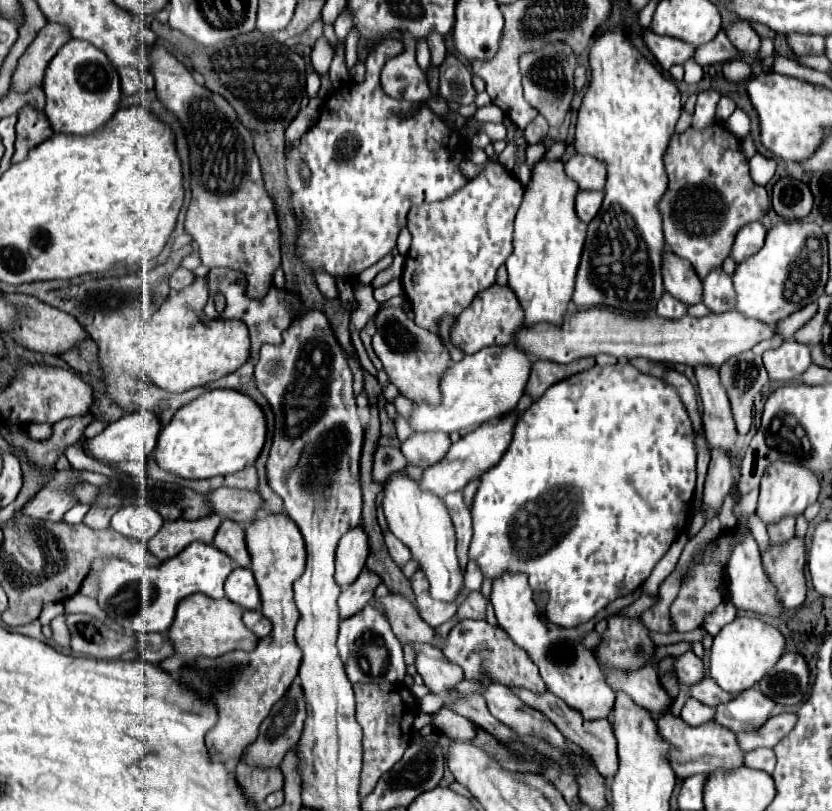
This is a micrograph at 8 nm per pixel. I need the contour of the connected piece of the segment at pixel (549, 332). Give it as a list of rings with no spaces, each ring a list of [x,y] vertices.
[[[586,308],[578,310],[574,314],[566,312],[562,318],[562,324],[558,328],[550,328],[550,324],[538,324],[538,328],[520,328],[514,334],[512,346],[518,350],[526,352],[530,358],[544,358],[552,360],[558,364],[568,364],[572,360],[584,358],[584,356],[598,356],[602,352],[612,354],[616,358],[648,358],[656,362],[672,362],[672,364],[710,364],[710,366],[722,366],[728,358],[738,356],[740,352],[750,350],[754,344],[758,344],[764,338],[772,338],[776,334],[776,326],[772,324],[762,324],[760,320],[746,318],[740,312],[724,312],[724,314],[708,314],[704,318],[692,318],[692,316],[682,316],[682,320],[662,320],[660,316],[650,316],[650,318],[638,318],[638,316],[624,316],[618,312],[612,312],[608,308]]]

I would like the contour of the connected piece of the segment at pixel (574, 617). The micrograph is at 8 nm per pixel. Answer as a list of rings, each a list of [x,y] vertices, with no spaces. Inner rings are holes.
[[[608,364],[608,366],[594,366],[592,370],[578,372],[546,390],[546,394],[536,400],[516,422],[514,438],[500,462],[490,468],[478,484],[478,492],[472,504],[472,520],[474,520],[474,536],[470,542],[470,558],[478,562],[482,574],[488,578],[498,578],[502,572],[526,572],[530,578],[532,590],[548,592],[546,604],[546,618],[558,626],[574,628],[586,624],[594,618],[600,610],[604,610],[610,602],[618,596],[632,594],[652,572],[658,560],[668,552],[670,544],[676,540],[680,530],[686,530],[688,522],[688,506],[694,496],[696,488],[696,444],[694,444],[694,430],[686,408],[662,378],[642,374],[632,364]]]

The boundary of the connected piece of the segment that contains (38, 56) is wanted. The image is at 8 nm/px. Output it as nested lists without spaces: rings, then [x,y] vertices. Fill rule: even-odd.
[[[48,22],[36,34],[28,50],[20,56],[18,66],[12,74],[10,88],[14,88],[14,92],[28,92],[30,88],[40,86],[48,62],[68,40],[70,40],[70,32],[64,26]]]

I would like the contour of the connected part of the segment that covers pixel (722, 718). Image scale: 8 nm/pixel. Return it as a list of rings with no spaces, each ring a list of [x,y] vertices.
[[[756,688],[740,692],[732,702],[716,708],[716,722],[732,732],[756,732],[774,712],[776,704]]]

